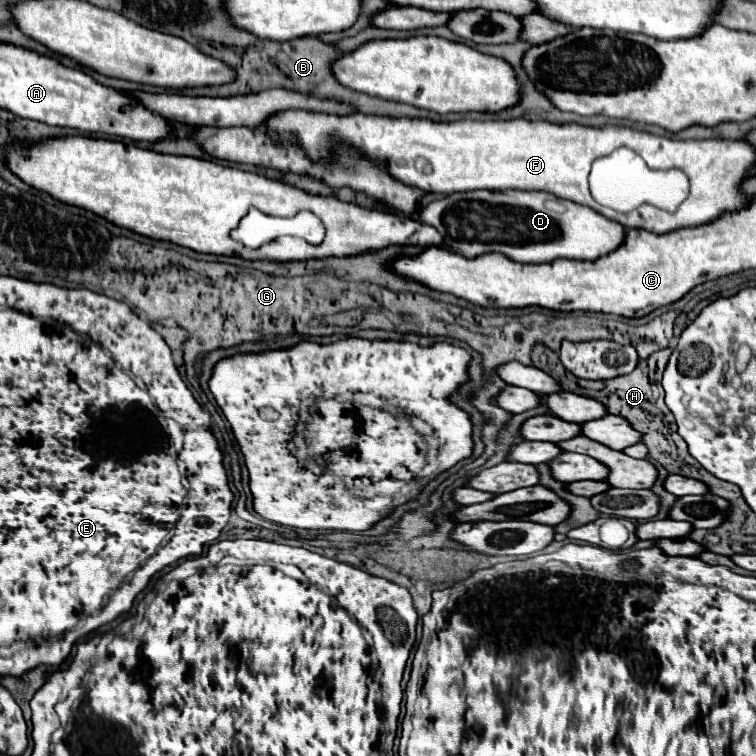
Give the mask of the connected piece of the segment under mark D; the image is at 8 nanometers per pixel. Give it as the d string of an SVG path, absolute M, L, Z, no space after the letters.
M543 191L451 193L409 213L409 217L435 227L445 247L467 259L497 251L523 263L547 263L555 259L595 261L617 249L625 237L625 229L617 221L605 219L585 205Z

